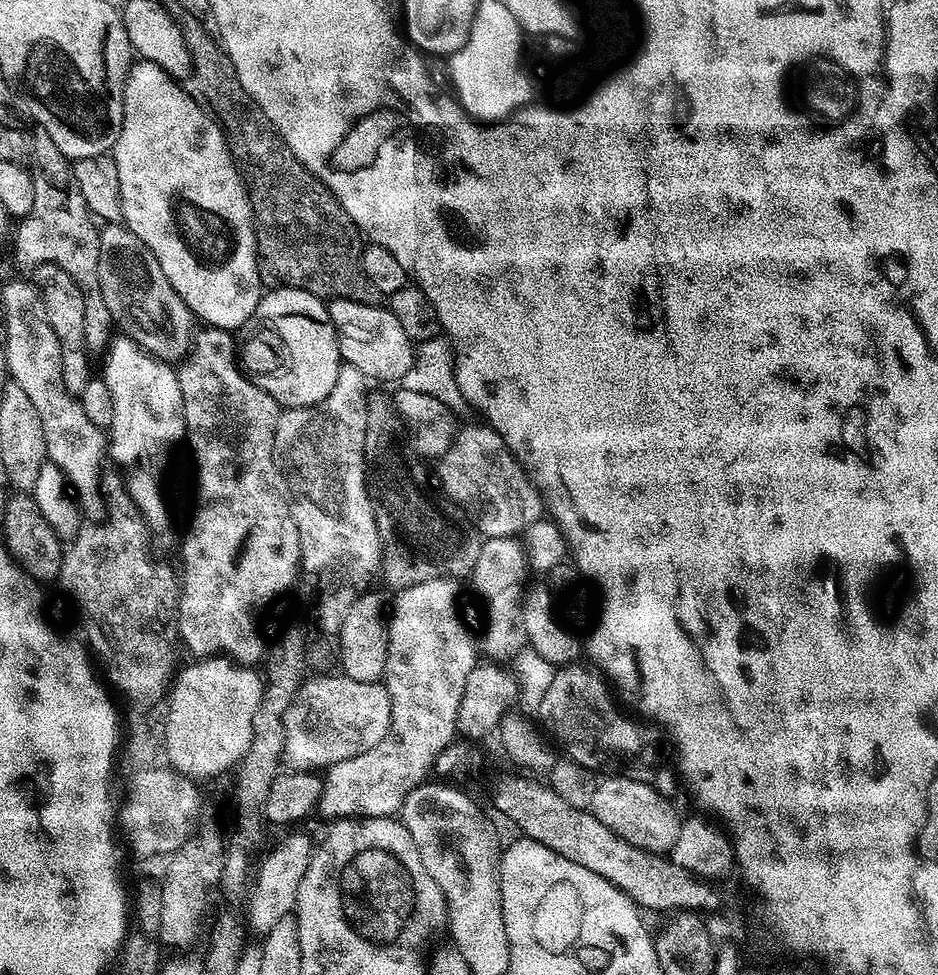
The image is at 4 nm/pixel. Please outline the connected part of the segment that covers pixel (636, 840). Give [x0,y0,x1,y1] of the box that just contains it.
[590,776,682,854]

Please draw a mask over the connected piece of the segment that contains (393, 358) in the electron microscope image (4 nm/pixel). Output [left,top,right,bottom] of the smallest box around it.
[327,300,414,382]

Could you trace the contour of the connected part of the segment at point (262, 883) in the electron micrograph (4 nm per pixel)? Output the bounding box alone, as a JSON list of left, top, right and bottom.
[246,832,314,934]

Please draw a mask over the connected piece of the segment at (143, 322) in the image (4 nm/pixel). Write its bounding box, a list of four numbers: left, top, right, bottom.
[98,223,192,362]

